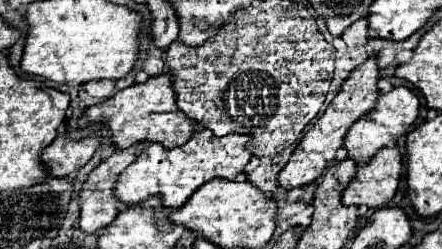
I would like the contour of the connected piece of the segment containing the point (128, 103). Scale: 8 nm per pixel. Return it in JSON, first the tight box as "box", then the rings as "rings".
{"box":[80,73,198,149],"rings":[[[170,73],[150,77],[146,83],[136,83],[132,87],[126,87],[118,91],[114,97],[106,99],[104,103],[88,107],[80,119],[80,125],[92,123],[92,121],[108,121],[112,129],[112,141],[118,149],[126,149],[138,141],[162,143],[168,149],[178,147],[178,145],[184,145],[198,127],[198,123],[194,123],[190,117],[178,111]]]}

